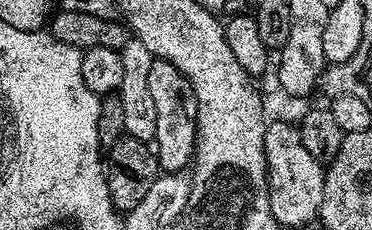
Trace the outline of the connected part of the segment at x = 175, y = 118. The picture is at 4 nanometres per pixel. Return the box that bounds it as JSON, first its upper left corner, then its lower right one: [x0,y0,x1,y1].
[147,59,197,173]

